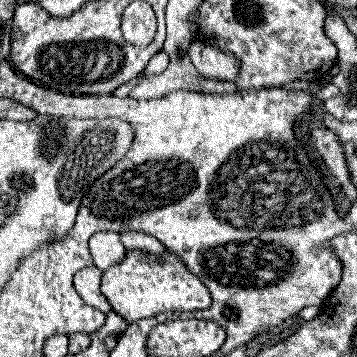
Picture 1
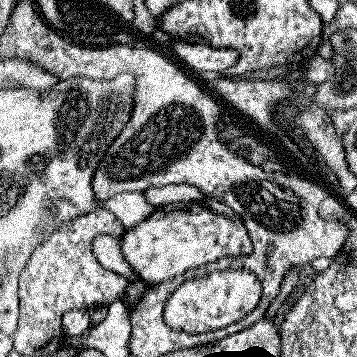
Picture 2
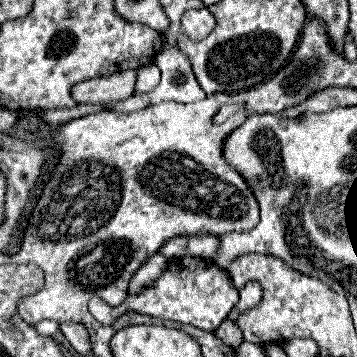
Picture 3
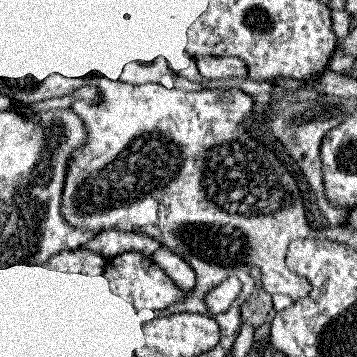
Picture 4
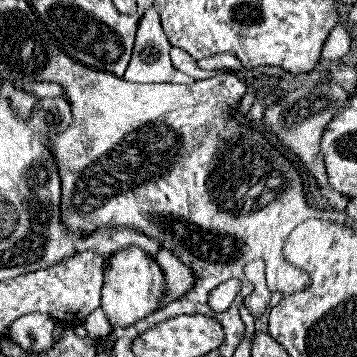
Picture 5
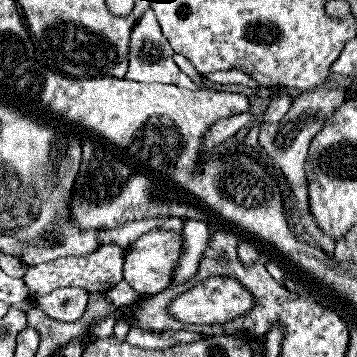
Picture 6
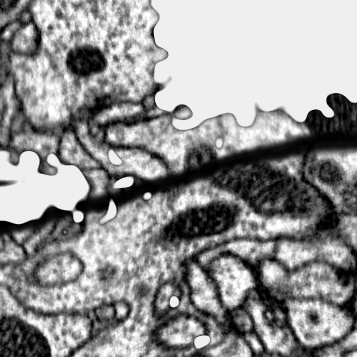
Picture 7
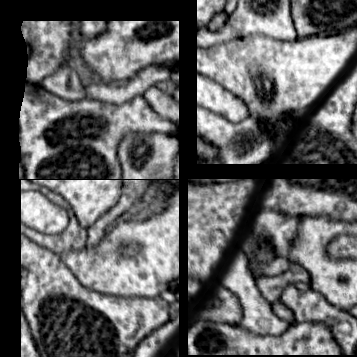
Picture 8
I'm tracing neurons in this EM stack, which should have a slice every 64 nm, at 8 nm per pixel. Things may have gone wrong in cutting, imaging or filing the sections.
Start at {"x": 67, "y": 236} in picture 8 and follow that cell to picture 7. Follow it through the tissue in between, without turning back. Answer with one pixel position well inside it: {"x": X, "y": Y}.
{"x": 12, "y": 253}

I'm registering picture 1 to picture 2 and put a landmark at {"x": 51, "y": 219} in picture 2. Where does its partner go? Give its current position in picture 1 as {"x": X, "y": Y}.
{"x": 37, "y": 249}

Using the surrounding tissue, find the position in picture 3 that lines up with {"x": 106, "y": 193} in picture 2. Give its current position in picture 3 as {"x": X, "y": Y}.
{"x": 244, "y": 229}

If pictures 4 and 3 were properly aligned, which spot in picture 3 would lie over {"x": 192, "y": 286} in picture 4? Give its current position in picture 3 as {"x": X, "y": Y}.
{"x": 135, "y": 298}

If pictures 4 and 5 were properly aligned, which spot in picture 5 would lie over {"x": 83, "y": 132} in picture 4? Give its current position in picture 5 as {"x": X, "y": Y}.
{"x": 79, "y": 123}

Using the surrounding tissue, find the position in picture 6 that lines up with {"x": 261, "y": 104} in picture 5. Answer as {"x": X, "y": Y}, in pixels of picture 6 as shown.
{"x": 264, "y": 121}

